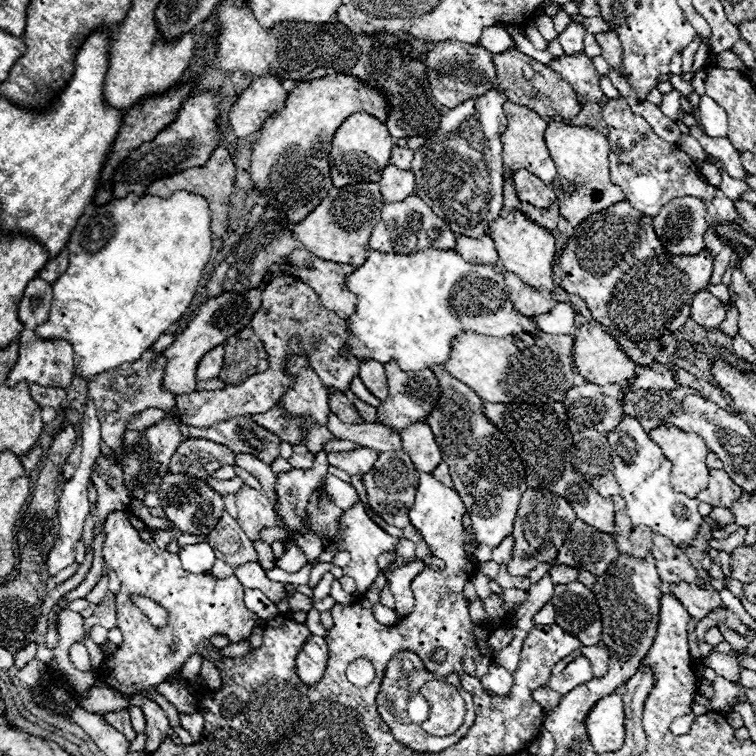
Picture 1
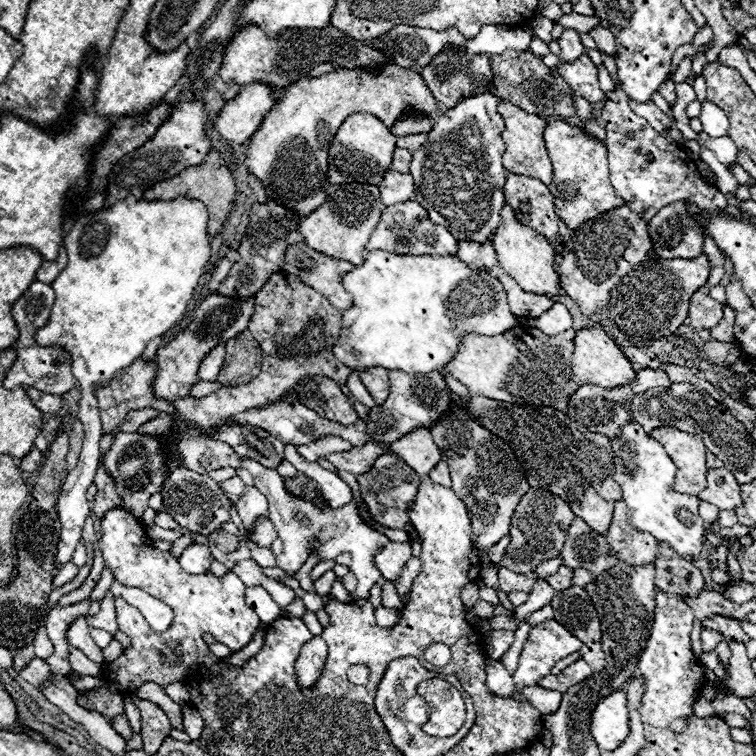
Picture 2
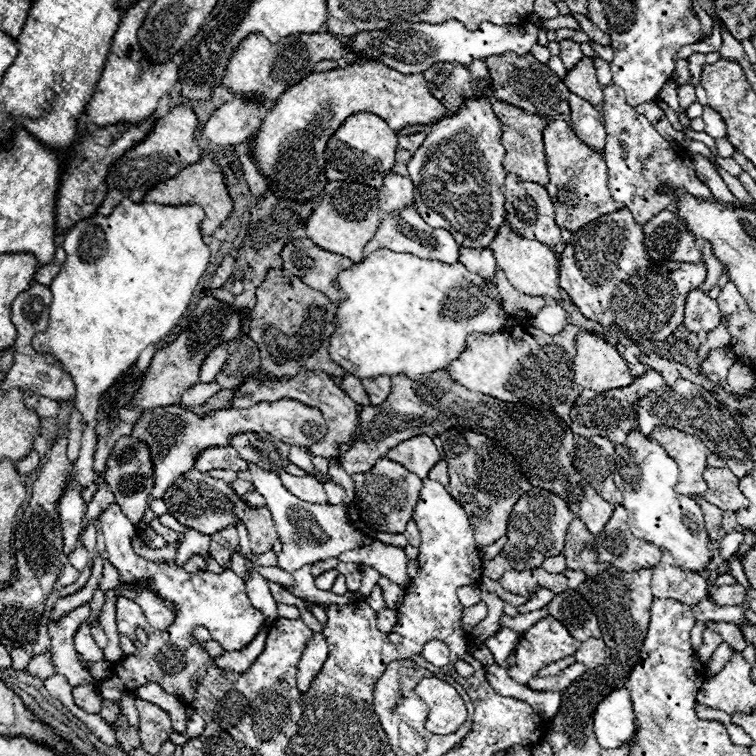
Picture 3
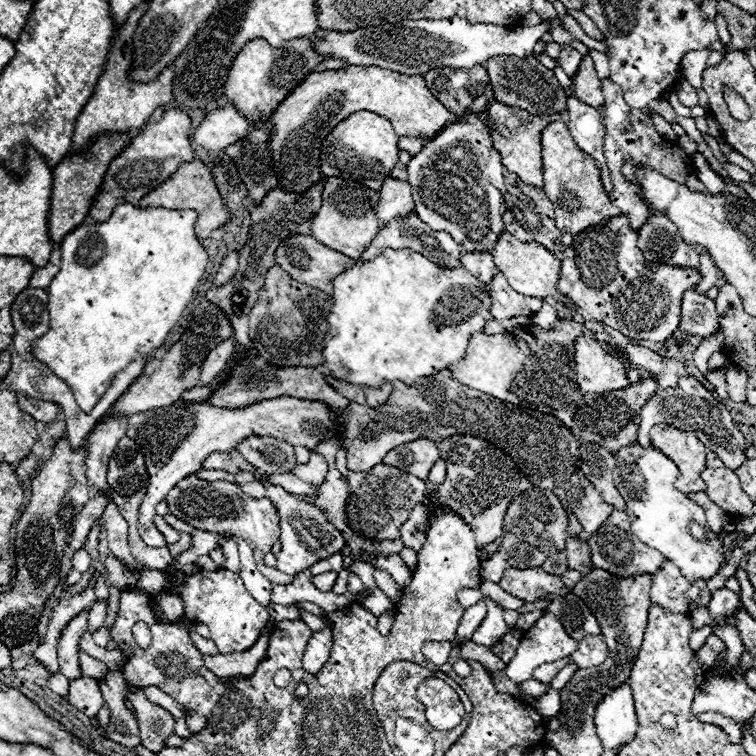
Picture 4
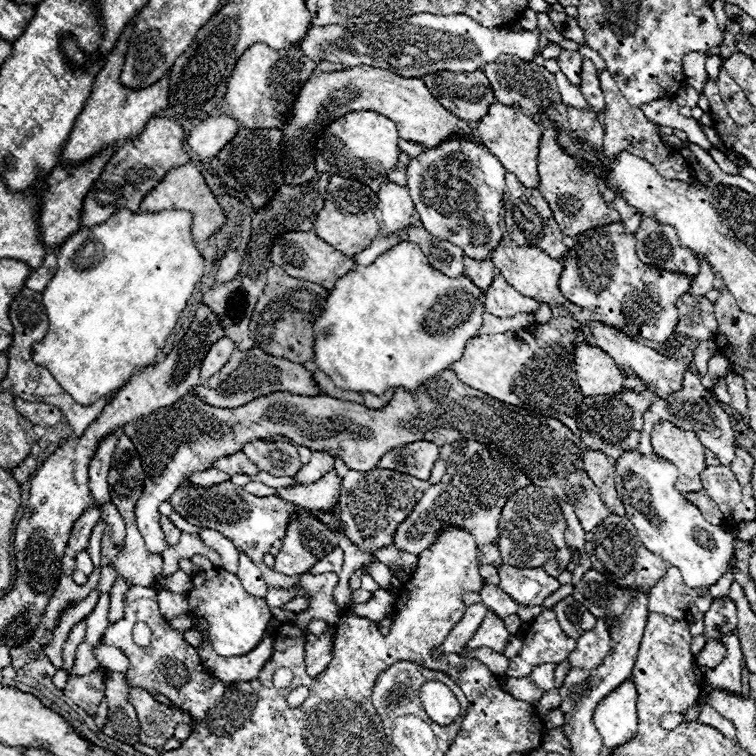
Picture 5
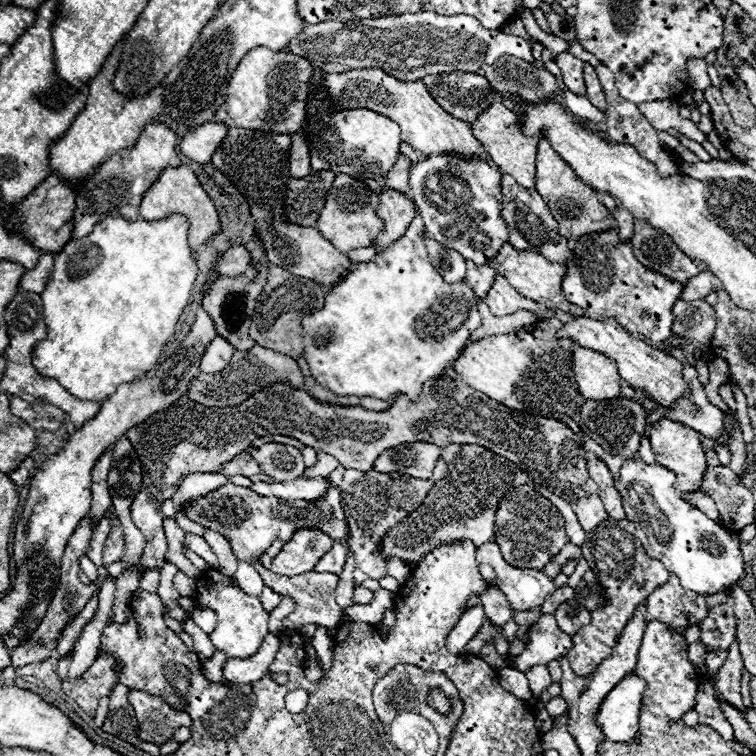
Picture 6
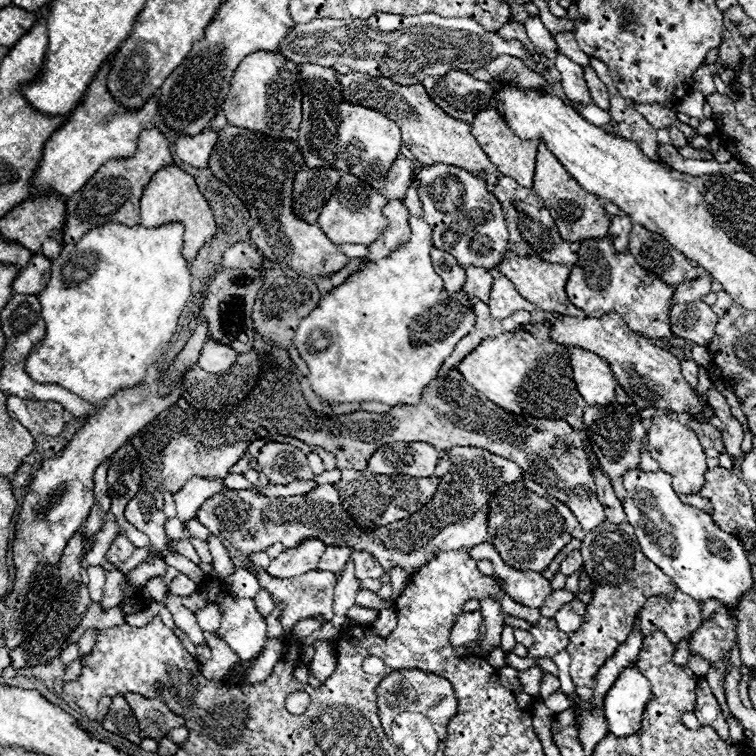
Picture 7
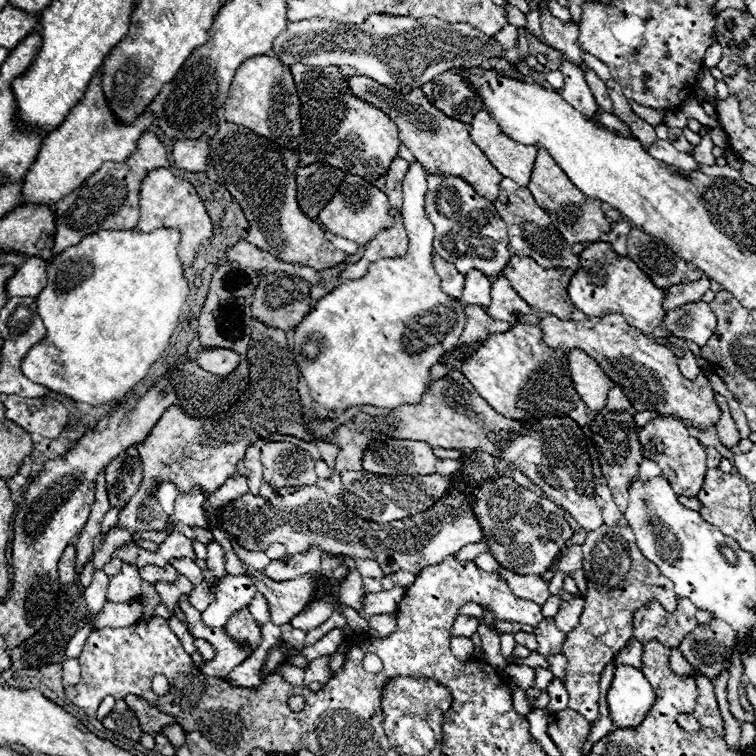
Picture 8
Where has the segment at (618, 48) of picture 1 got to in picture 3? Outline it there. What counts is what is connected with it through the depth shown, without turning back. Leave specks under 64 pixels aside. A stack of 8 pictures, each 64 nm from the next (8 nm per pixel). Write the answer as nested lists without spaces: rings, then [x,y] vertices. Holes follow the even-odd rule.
[[[572,13],[572,15],[578,20],[582,31],[585,32],[592,41],[602,44],[602,46],[612,46],[612,38],[610,38],[610,34],[602,32],[602,30],[600,30],[600,28],[586,16],[578,13]]]

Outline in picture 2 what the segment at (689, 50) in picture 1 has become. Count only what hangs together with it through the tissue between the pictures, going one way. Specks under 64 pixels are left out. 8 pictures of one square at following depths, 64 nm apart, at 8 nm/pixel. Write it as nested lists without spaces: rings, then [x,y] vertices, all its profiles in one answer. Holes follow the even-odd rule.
[[[706,24],[703,28],[699,29],[693,38],[691,44],[695,47],[705,45],[712,39],[713,32],[709,24]],[[687,56],[682,59],[678,65],[678,68],[671,80],[675,83],[686,82],[688,76],[691,74],[692,68],[692,57]]]

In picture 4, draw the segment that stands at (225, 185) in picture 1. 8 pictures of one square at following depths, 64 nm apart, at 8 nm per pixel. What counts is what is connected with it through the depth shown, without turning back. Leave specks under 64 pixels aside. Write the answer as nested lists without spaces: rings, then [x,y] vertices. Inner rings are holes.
[[[200,160],[182,164],[162,186],[158,186],[150,194],[146,194],[146,198],[142,198],[142,202],[140,202],[140,206],[142,208],[160,206],[160,208],[192,208],[192,210],[198,210],[196,232],[198,232],[200,240],[210,238],[210,234],[216,228],[220,228],[222,224],[226,224],[228,218],[230,218],[230,210],[228,210],[228,206],[224,204],[224,200],[222,200],[222,196],[218,192],[218,186],[216,186],[216,182],[212,178],[210,168]]]

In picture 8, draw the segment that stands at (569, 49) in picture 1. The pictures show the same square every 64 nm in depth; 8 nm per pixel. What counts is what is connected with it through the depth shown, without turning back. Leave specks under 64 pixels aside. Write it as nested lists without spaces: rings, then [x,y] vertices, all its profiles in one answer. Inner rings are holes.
[[[562,60],[558,70],[564,74],[564,86],[560,92],[562,98],[566,102],[570,102],[576,110],[580,110],[586,118],[592,118],[598,110],[598,104],[596,104],[586,80],[584,80],[582,68],[572,64],[570,60]]]

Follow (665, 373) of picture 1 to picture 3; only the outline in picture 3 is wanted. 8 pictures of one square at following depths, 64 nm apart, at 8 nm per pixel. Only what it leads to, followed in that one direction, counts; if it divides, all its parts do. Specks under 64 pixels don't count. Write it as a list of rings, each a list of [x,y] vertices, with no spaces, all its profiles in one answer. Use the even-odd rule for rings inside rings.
[[[648,370],[648,372],[644,372],[642,376],[634,378],[634,382],[632,382],[628,388],[624,388],[626,394],[622,394],[622,398],[630,398],[630,396],[636,398],[640,392],[648,392],[648,390],[654,390],[654,388],[664,386],[664,384],[666,384],[666,382],[664,382],[664,378],[662,378],[660,372]]]

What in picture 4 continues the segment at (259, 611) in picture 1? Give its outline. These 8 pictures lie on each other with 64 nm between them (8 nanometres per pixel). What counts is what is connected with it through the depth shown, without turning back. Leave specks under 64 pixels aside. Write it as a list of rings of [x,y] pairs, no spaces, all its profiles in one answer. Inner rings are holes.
[[[236,540],[238,544],[238,552],[240,552],[240,562],[242,562],[242,568],[240,568],[240,578],[244,580],[244,586],[246,590],[252,594],[254,600],[258,600],[262,606],[270,606],[270,594],[272,594],[272,584],[258,572],[256,568],[256,562],[252,558],[252,550],[250,546],[244,542],[244,540]]]

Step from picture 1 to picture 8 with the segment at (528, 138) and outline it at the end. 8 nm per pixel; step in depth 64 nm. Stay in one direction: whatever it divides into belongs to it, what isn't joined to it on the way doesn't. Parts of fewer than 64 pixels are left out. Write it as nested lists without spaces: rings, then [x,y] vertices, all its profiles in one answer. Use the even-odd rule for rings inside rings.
[[[480,110],[470,122],[470,138],[494,164],[494,168],[520,186],[528,186],[536,162],[536,146],[522,146],[502,134],[492,114]]]

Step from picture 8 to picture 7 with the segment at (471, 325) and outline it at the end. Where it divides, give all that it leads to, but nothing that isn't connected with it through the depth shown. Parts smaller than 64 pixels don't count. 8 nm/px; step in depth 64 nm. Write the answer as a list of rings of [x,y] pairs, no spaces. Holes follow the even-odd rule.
[[[472,300],[474,302],[474,312],[478,316],[478,322],[476,322],[476,328],[466,336],[462,338],[462,342],[458,342],[458,346],[454,348],[454,354],[450,354],[450,358],[446,358],[446,362],[442,364],[442,370],[440,374],[446,374],[448,370],[452,370],[466,354],[470,354],[484,338],[490,338],[490,336],[498,336],[498,334],[504,334],[504,332],[512,332],[516,326],[524,326],[524,324],[530,324],[532,320],[532,314],[530,312],[524,312],[524,310],[518,310],[514,312],[512,316],[508,316],[506,320],[498,320],[498,318],[492,318],[488,306],[482,302],[482,300]]]

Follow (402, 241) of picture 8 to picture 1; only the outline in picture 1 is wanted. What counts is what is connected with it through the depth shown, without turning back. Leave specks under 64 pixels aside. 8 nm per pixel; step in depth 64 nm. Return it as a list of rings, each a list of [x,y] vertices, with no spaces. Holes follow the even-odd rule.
[[[388,164],[382,170],[382,178],[380,178],[380,192],[384,202],[398,202],[410,194],[414,194],[414,172],[412,170],[400,170],[392,164]]]

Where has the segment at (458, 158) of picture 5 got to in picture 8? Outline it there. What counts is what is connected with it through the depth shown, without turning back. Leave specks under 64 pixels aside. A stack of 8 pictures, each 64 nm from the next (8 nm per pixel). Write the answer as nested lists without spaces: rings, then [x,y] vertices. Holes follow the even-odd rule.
[[[428,172],[426,182],[428,190],[424,196],[424,210],[436,232],[432,242],[434,252],[442,254],[442,258],[450,258],[450,262],[454,262],[454,266],[464,274],[472,268],[482,270],[486,276],[500,274],[510,260],[510,250],[506,224],[498,216],[494,204],[480,196],[462,176]]]

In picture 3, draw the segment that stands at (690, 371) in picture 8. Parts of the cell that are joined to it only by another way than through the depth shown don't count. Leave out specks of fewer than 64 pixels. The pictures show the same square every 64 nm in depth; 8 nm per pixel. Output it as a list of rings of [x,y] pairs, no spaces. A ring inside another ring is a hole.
[[[678,380],[674,386],[662,386],[656,392],[648,392],[644,398],[636,402],[636,414],[638,414],[638,426],[642,434],[650,436],[652,428],[664,424],[678,430],[684,430],[690,434],[690,430],[702,432],[700,438],[704,440],[706,448],[720,456],[726,466],[732,470],[734,476],[744,478],[754,468],[754,460],[748,454],[750,452],[750,440],[744,436],[744,430],[734,422],[730,412],[724,404],[720,404],[708,390],[702,386],[696,386],[688,380]]]

